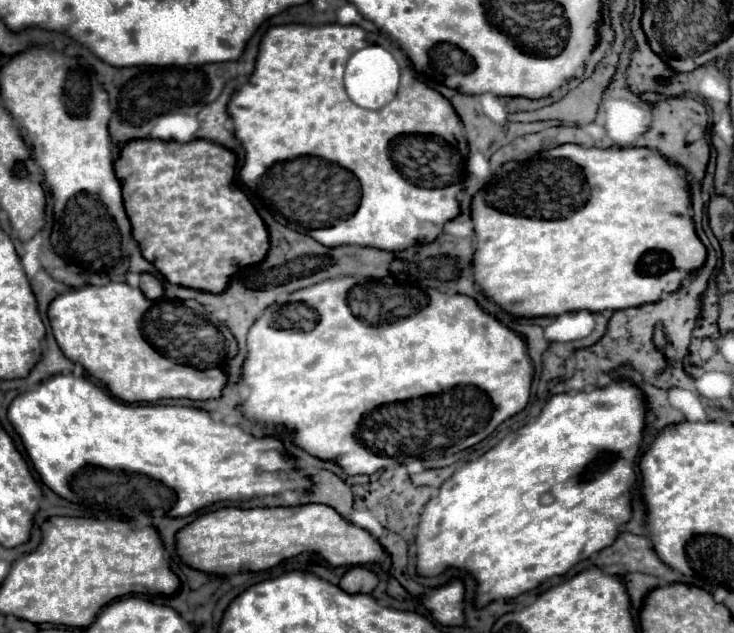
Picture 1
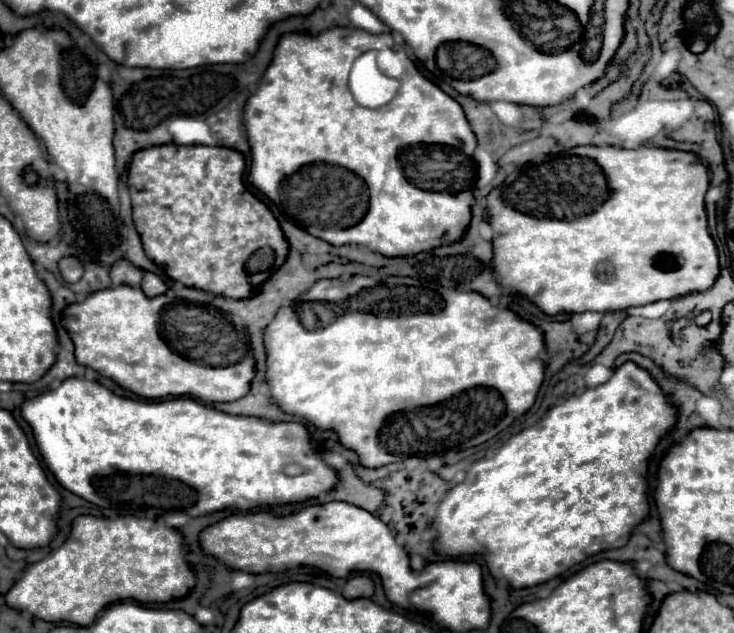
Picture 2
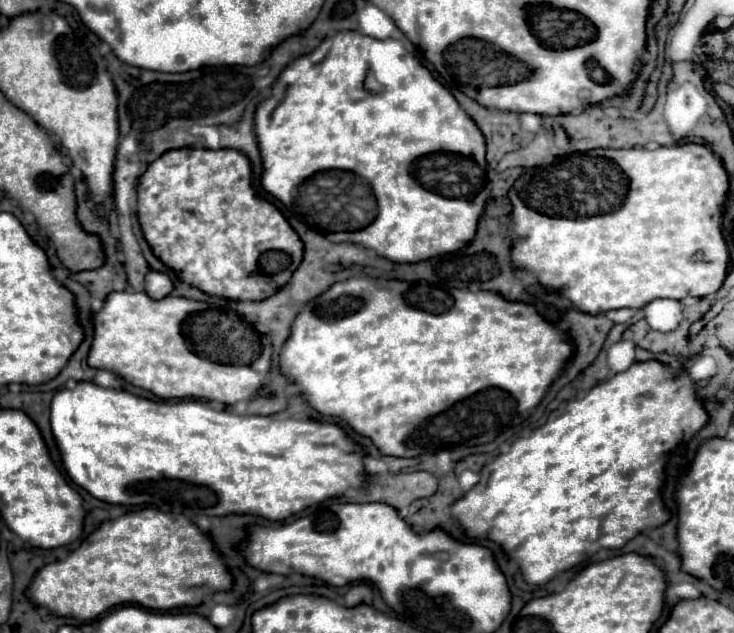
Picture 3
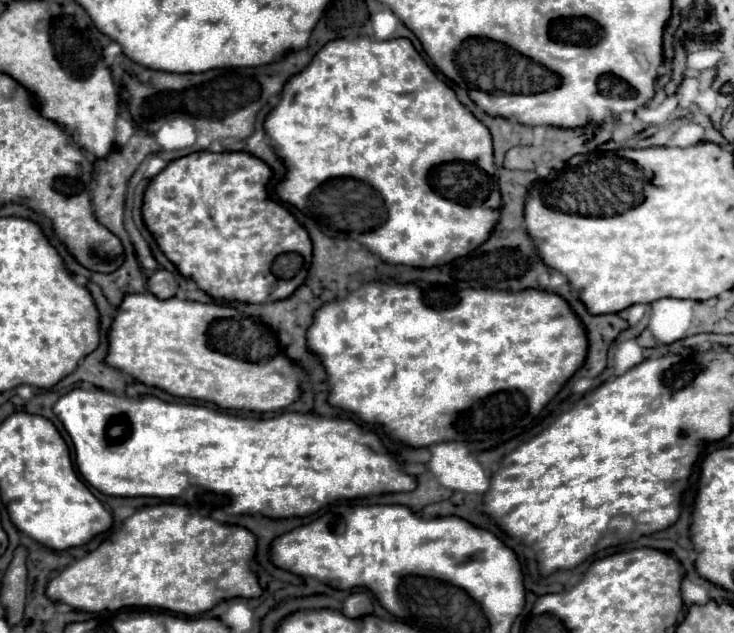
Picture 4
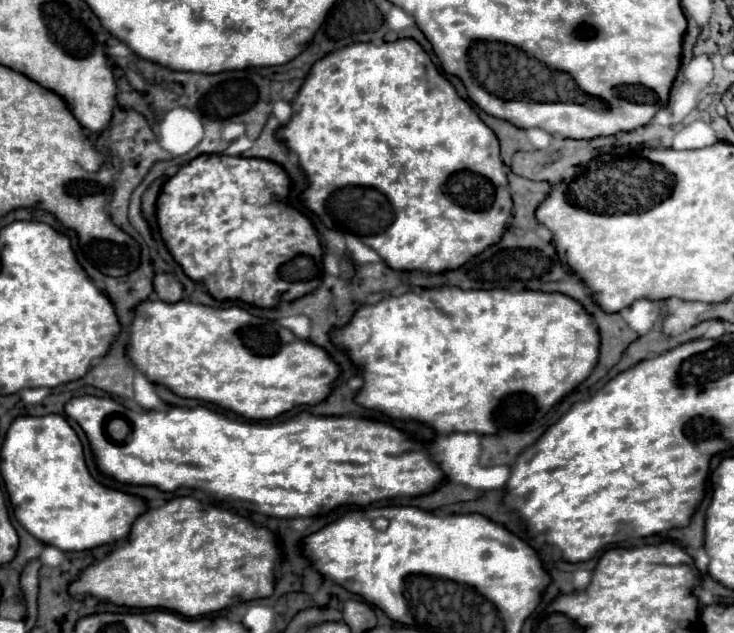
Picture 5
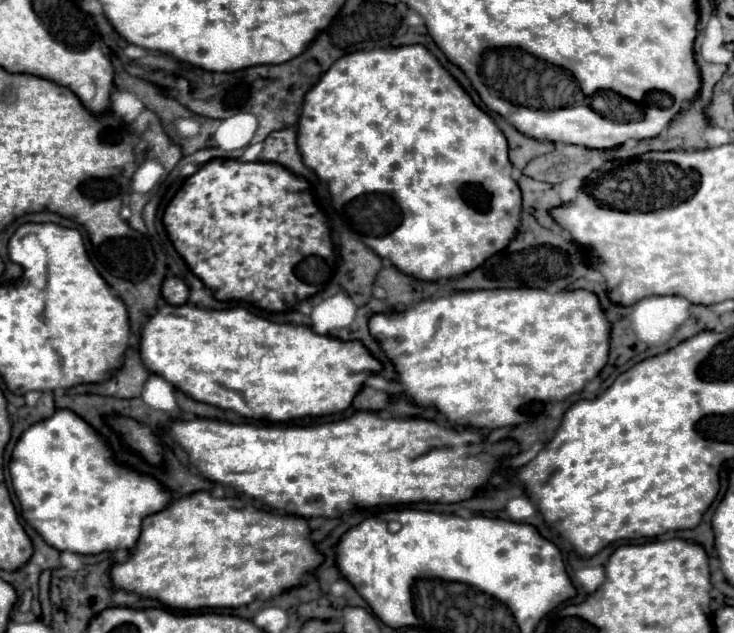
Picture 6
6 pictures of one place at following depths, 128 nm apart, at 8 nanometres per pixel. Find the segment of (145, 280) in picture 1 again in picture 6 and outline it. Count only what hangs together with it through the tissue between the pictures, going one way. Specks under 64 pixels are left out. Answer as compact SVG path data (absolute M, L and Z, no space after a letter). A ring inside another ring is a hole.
M164 278L162 282L162 298L172 304L172 306L180 306L180 304L186 304L188 300L188 286L180 280L180 278Z

